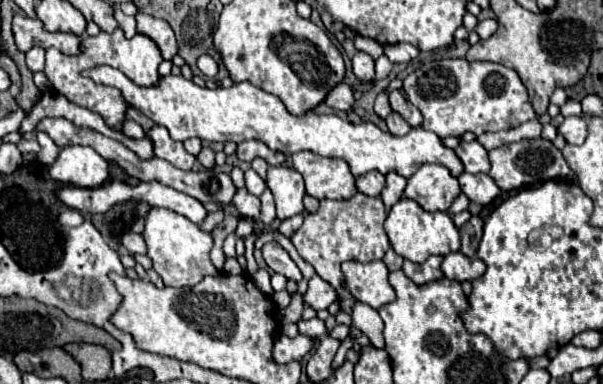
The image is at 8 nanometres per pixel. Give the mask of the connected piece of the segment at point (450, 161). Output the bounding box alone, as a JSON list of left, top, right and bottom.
[83,66,463,178]

